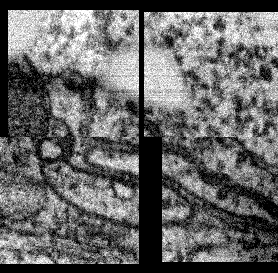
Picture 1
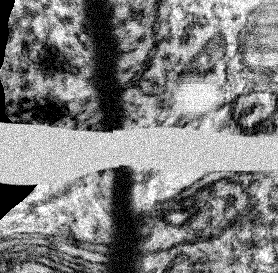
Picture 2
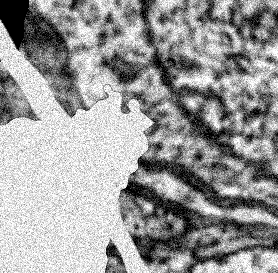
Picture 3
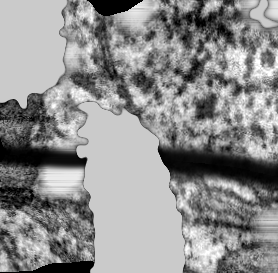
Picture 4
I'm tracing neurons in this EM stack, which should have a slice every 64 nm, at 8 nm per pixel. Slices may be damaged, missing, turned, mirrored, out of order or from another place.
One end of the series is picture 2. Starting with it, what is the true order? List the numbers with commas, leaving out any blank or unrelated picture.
2, 4, 3, 1

